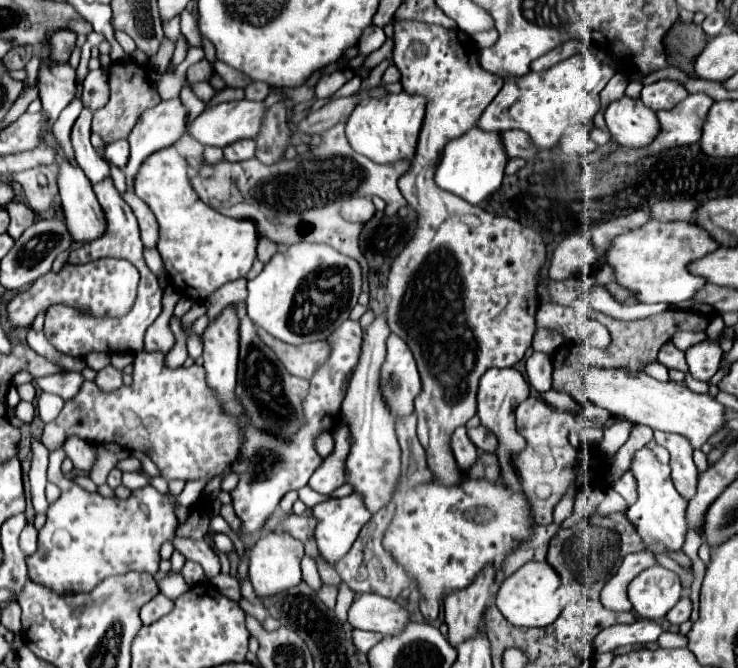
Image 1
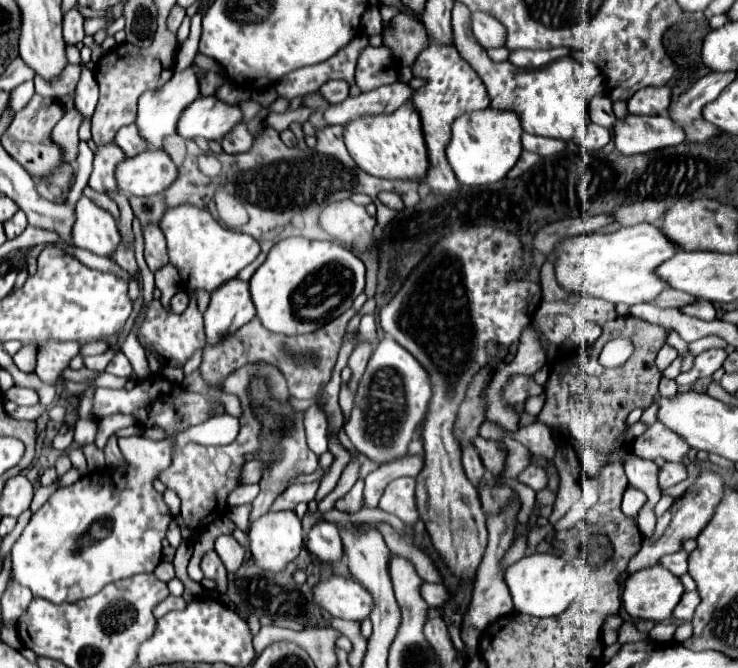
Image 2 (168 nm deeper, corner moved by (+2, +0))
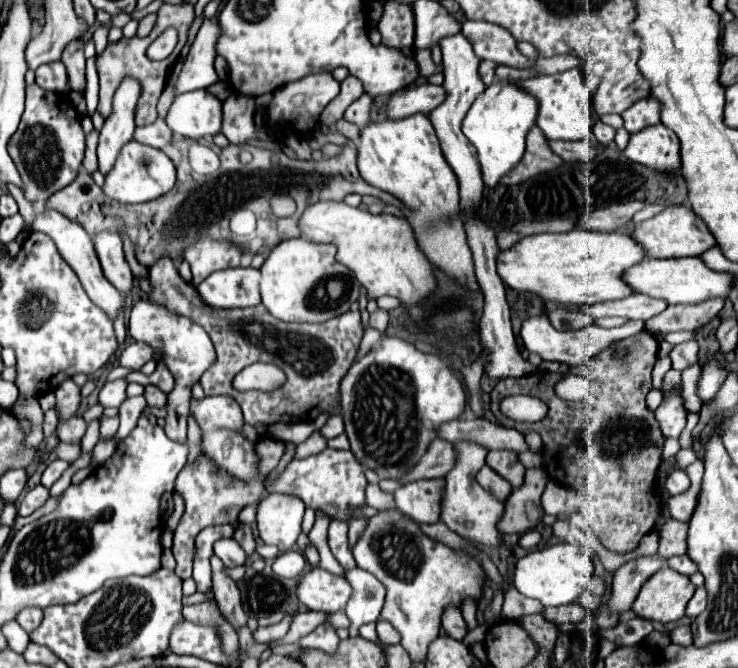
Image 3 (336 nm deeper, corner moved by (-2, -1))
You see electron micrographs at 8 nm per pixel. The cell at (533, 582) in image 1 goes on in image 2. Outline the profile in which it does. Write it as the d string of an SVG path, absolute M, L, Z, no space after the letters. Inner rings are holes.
M534 552L530 556L524 556L516 564L508 566L504 574L512 602L514 602L514 610L520 614L536 616L536 618L558 616L572 602L572 596L574 596L570 586L572 574L574 574L574 568L554 554Z

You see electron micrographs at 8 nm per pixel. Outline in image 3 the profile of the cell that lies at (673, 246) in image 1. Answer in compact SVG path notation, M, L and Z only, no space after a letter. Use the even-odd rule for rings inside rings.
M572 229L566 233L540 233L520 239L510 249L500 249L496 257L496 271L506 287L520 295L536 295L542 301L556 305L588 305L610 299L622 299L634 291L624 285L620 271L644 259L644 249L628 235L594 233Z

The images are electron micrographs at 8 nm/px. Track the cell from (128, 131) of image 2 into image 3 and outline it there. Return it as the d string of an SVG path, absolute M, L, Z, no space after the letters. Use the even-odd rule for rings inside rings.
M156 119L150 125L138 127L134 133L134 139L140 143L146 143L146 145L152 145L156 149L164 149L168 143L172 143L172 131L164 123L164 119Z

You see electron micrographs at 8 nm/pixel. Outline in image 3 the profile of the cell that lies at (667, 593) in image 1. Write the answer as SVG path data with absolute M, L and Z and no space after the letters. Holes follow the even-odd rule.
M662 567L644 583L632 611L648 621L680 621L686 615L686 605L692 599L694 589L696 587L686 575L676 573L670 567Z

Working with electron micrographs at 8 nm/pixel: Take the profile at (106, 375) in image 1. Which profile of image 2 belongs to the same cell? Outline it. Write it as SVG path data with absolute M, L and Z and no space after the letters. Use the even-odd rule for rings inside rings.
M118 352L118 354L112 358L112 362L106 366L106 372L114 374L114 376L130 376L132 366L130 366L128 358L126 358L122 352Z

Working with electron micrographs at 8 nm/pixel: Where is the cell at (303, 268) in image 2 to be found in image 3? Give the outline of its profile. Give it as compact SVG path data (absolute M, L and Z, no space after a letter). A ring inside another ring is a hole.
M304 237L276 245L260 267L260 293L266 309L286 323L322 323L348 311L358 299L360 283L348 267L336 261L334 255L336 247L330 243L312 243Z

